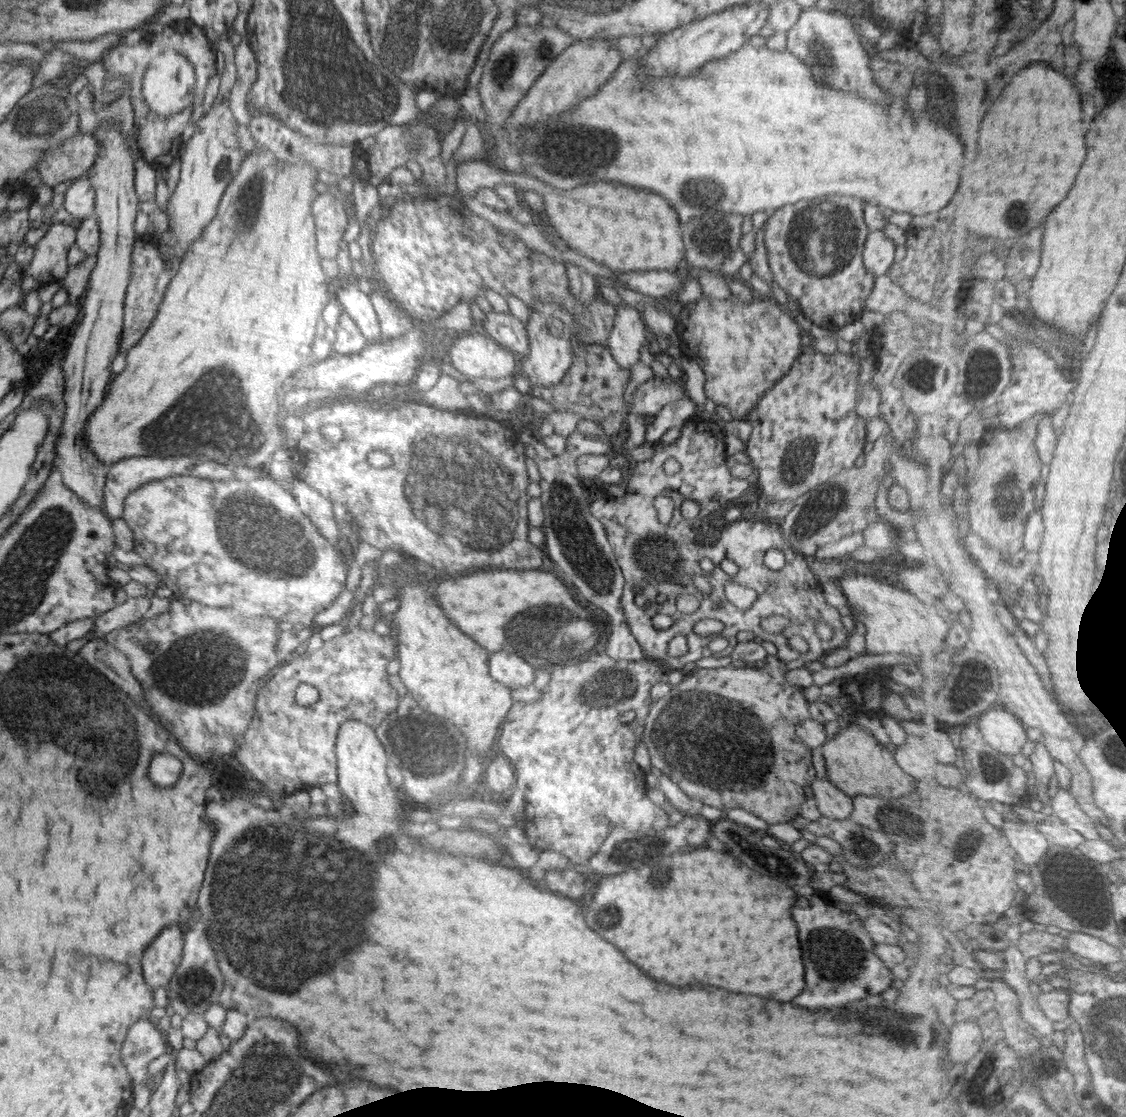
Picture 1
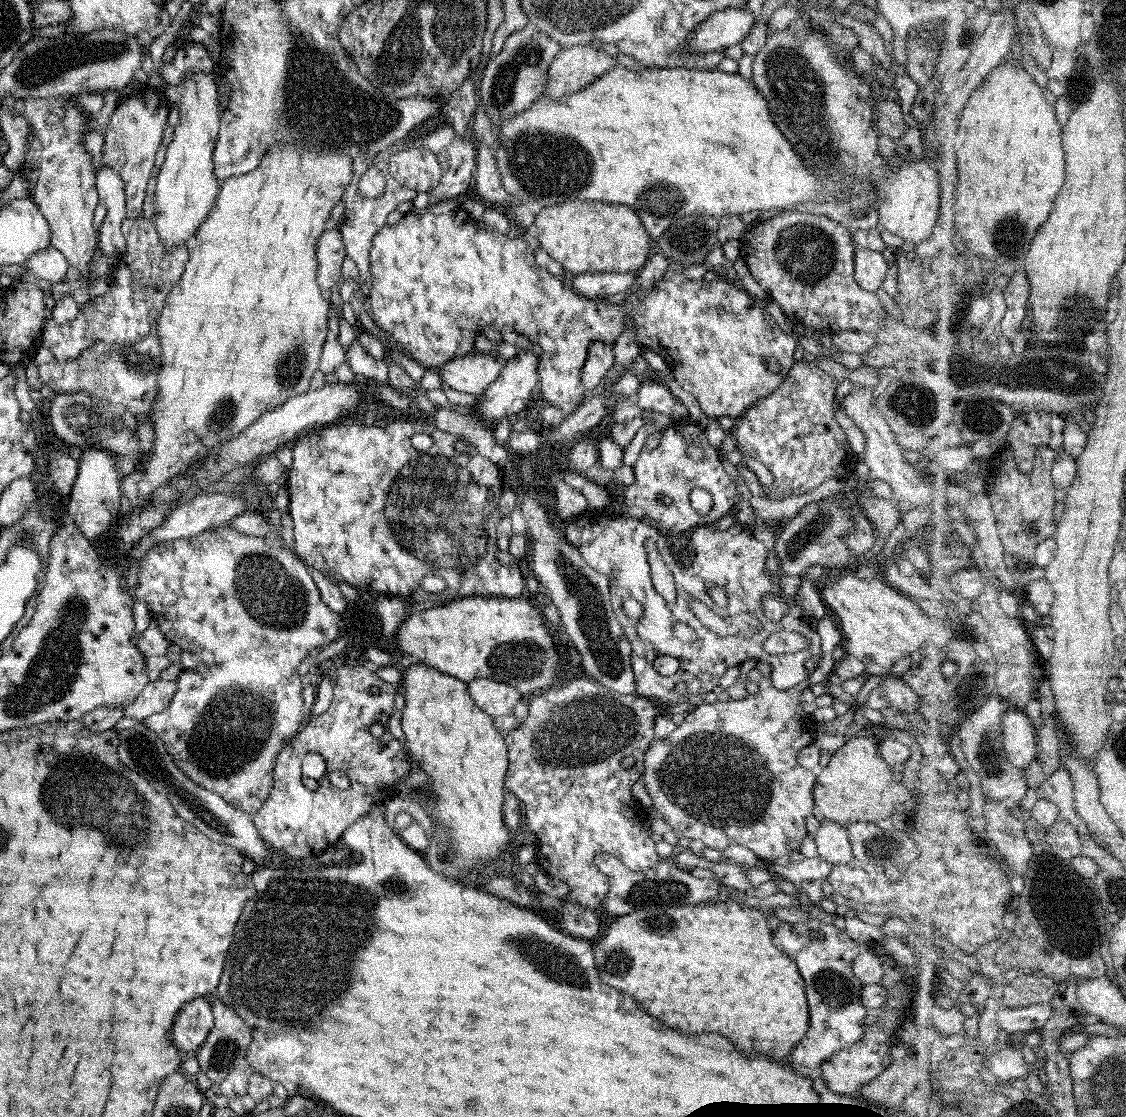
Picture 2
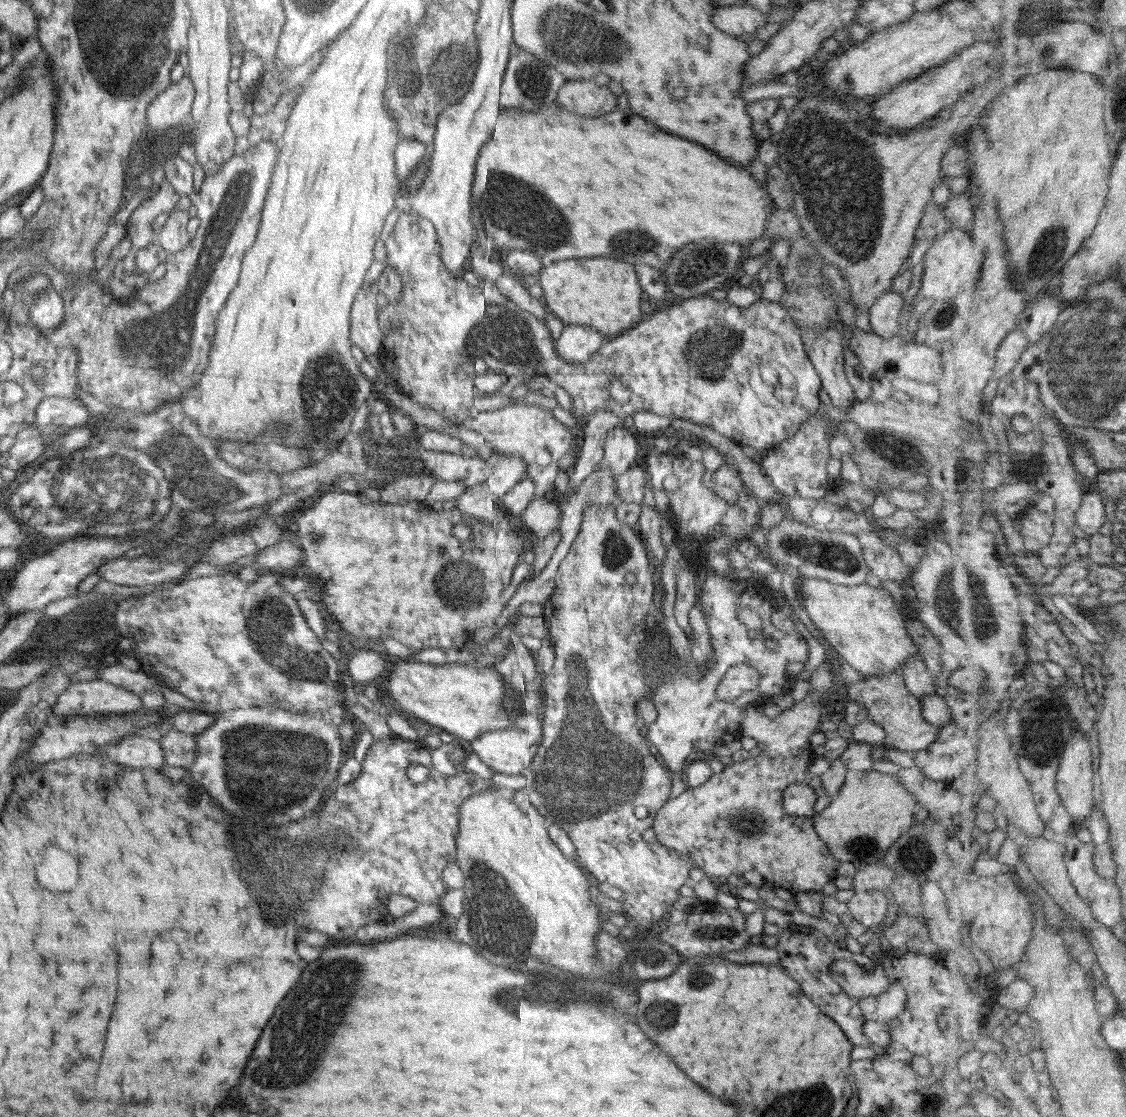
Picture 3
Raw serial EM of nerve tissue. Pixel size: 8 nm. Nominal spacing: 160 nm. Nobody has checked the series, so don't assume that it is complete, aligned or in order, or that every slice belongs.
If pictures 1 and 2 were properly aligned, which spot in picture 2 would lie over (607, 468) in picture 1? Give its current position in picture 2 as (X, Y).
(583, 468)

